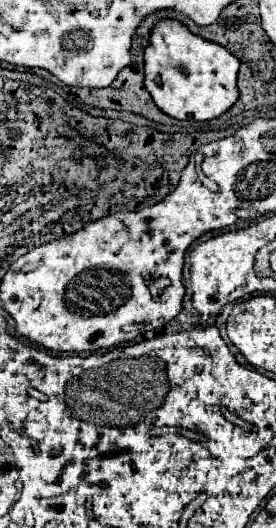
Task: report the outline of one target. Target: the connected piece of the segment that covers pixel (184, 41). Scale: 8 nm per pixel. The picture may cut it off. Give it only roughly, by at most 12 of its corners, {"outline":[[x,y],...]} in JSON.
{"outline":[[177,19],[145,47],[145,87],[175,119],[239,97],[239,59]]}

